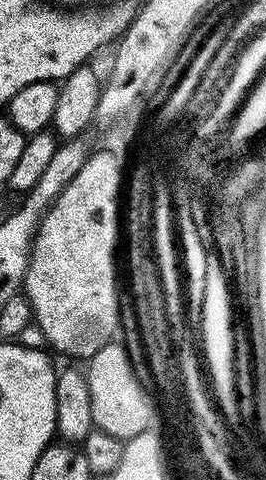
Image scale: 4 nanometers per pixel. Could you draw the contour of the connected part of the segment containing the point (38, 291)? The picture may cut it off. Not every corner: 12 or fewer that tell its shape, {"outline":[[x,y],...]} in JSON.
{"outline":[[92,152],[43,217],[22,292],[48,346],[121,329],[121,161]]}

